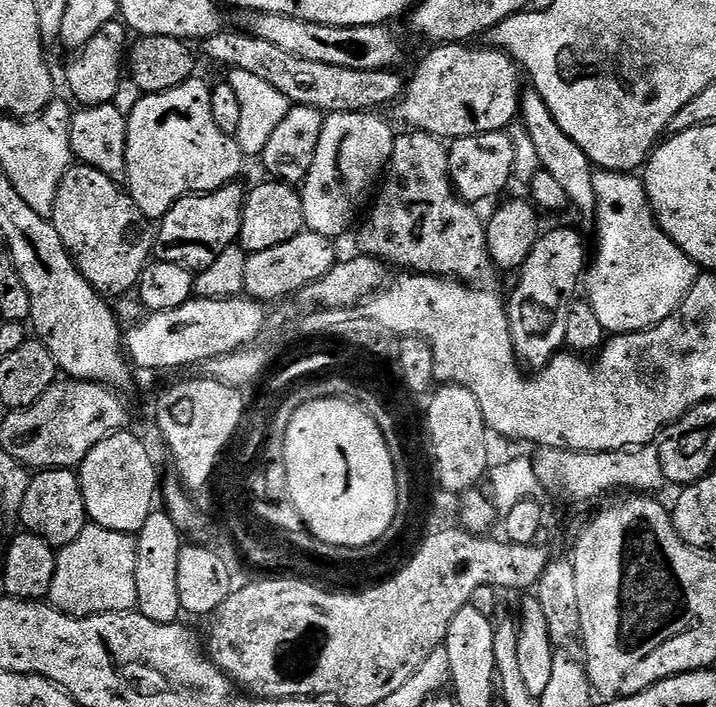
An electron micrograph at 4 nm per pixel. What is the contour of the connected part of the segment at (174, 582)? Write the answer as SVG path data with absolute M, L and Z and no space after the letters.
M153 510L146 518L146 522L142 522L142 530L135 533L136 537L136 565L134 566L134 586L136 587L136 607L135 611L140 612L146 618L150 618L150 622L158 622L159 624L175 624L181 619L180 603L178 602L178 554L183 550L185 541L180 540L181 525L174 522L174 518L168 515L164 510Z

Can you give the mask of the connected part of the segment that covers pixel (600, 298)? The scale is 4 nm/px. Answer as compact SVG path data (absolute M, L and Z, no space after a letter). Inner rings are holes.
M595 169L591 181L597 240L596 257L591 257L586 272L586 299L594 314L598 314L605 333L645 332L649 322L670 318L682 306L694 286L698 269L660 228L641 177Z

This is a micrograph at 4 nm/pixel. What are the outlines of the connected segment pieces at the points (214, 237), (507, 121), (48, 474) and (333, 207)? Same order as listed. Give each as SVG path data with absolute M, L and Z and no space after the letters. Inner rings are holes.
M240 182L223 184L213 192L202 192L190 196L184 196L158 221L158 227L154 232L154 256L162 262L174 262L174 266L186 266L194 274L206 271L218 258L233 247L240 239L240 219L244 209L246 195L245 185Z
M457 42L454 44L442 44L442 45L433 47L431 49L433 52L430 53L429 56L426 57L425 60L422 61L421 64L417 66L416 73L413 74L412 80L410 76L410 79L407 81L403 97L398 104L398 109L400 108L400 116L402 119L405 120L406 123L408 123L408 126L411 126L413 129L426 132L428 133L429 136L443 138L445 141L451 142L454 140L459 140L461 136L473 136L474 134L486 134L487 132L503 132L505 131L505 129L509 127L509 125L513 123L513 121L517 119L518 113L521 111L521 108L522 108L522 87L520 88L520 76L522 77L522 69L520 65L517 64L516 61L513 60L512 57L509 56L507 52L501 49L493 48L491 46L483 46L484 48L472 48L472 47L476 47L476 46L469 46L467 43L464 43L464 42Z
M45 468L37 471L28 481L26 498L22 498L18 520L24 523L23 531L42 538L51 548L59 550L74 542L90 523L79 475L70 468Z
M334 112L325 115L322 138L318 138L318 150L314 150L314 162L300 192L307 231L339 238L351 226L352 215L363 206L364 199L373 195L378 181L385 175L397 138L397 133L392 132L391 126L380 116L383 115L370 112Z

